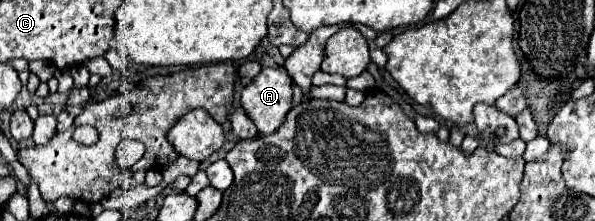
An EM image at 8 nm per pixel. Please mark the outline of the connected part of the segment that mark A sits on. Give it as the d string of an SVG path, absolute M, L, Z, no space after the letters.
M283 66L263 68L241 92L241 106L255 122L259 134L275 132L291 110L293 82Z

